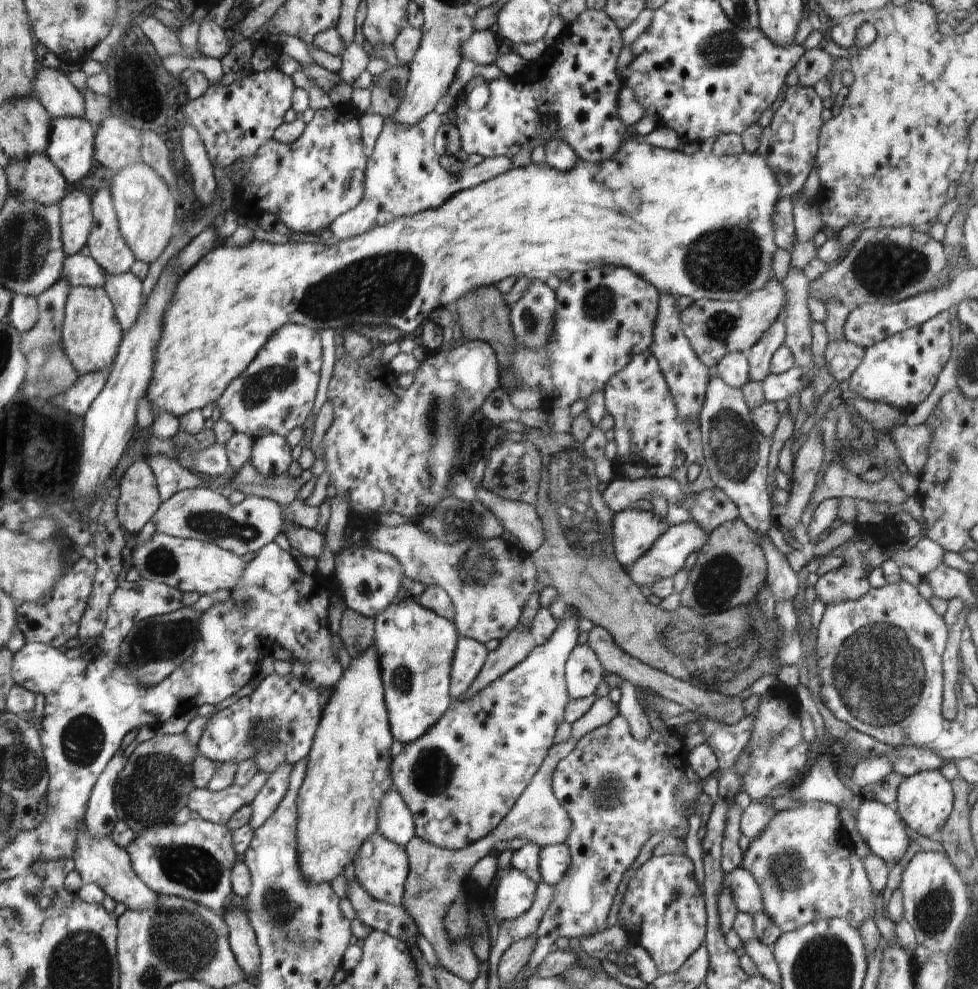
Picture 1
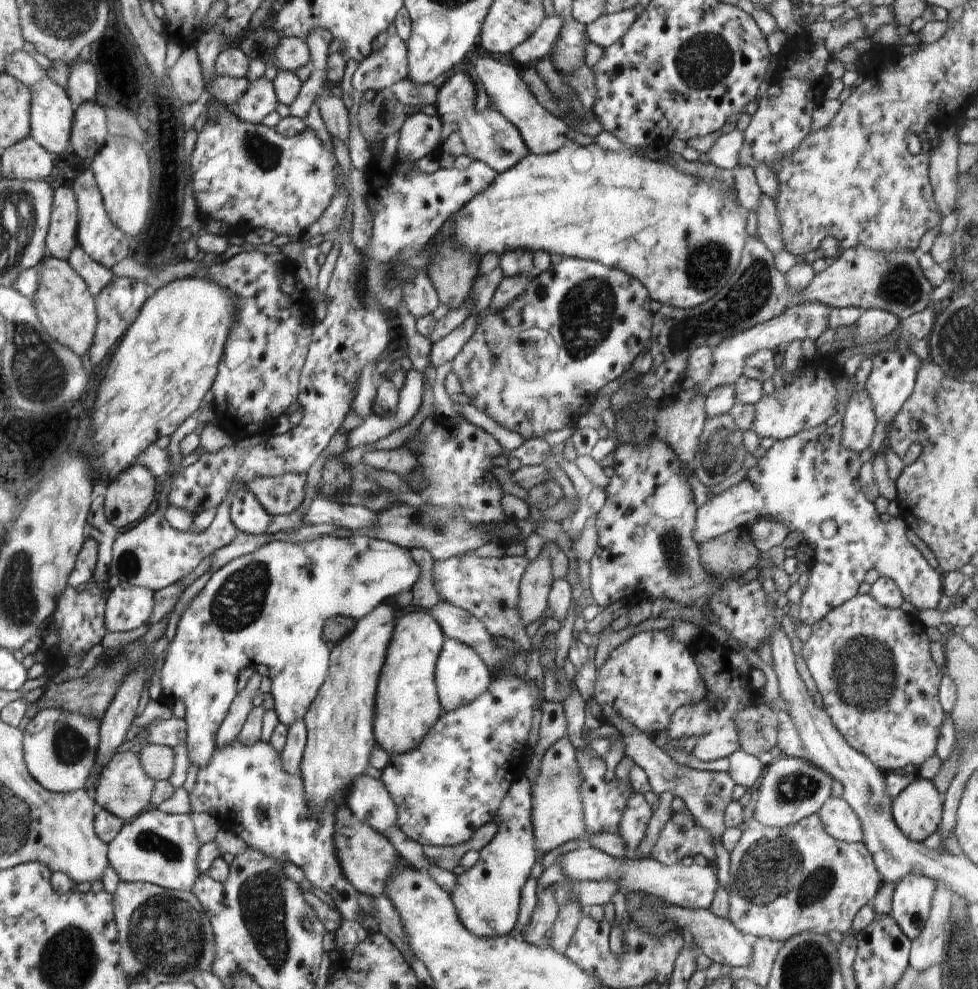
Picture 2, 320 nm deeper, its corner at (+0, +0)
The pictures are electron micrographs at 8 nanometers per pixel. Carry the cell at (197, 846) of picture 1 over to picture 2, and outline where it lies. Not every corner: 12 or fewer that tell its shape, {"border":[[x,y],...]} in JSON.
{"border":[[149,807],[107,844],[120,881],[186,892],[201,846],[190,815]]}

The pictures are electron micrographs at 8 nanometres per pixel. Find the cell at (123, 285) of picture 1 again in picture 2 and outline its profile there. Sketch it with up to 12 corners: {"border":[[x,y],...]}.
{"border":[[79,244],[67,260],[93,297],[114,277]]}

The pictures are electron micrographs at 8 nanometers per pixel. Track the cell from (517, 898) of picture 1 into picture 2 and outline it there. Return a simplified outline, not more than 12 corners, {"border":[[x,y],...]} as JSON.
{"border":[[531,785],[508,788],[495,835],[450,895],[464,928],[512,932],[536,866]]}

